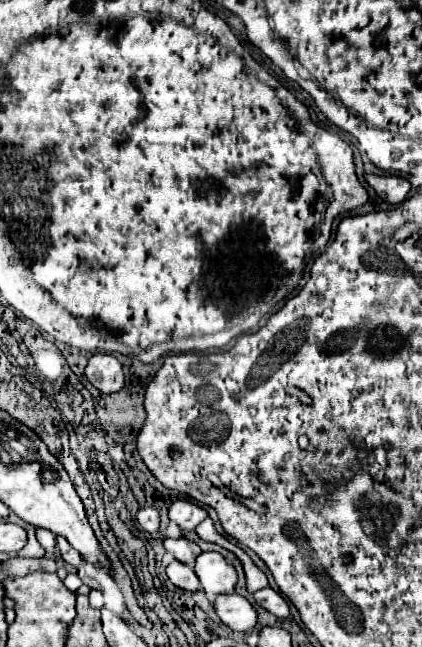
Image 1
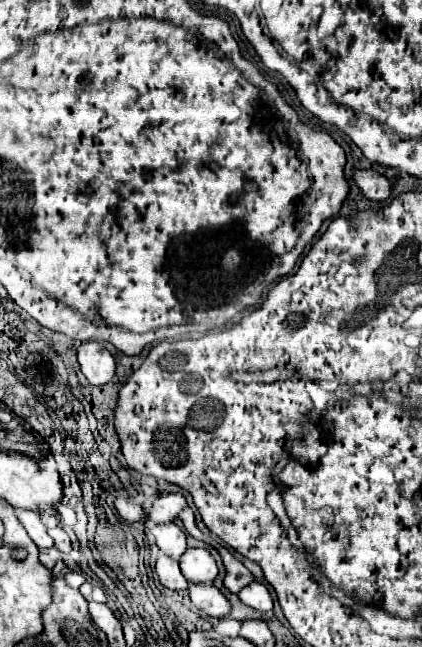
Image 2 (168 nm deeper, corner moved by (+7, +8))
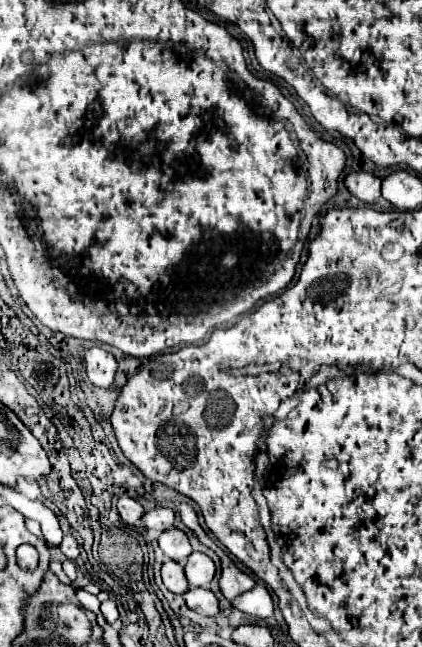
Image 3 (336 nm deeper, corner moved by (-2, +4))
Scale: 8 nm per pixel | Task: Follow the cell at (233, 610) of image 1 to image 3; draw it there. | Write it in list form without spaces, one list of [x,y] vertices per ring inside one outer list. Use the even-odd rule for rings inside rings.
[[[190,587],[184,593],[184,601],[196,613],[202,613],[202,615],[216,615],[218,613],[218,599],[210,589]]]

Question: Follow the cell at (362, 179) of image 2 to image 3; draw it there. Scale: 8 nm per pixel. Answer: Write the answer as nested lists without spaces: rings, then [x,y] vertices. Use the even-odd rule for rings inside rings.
[[[358,171],[358,173],[348,173],[346,179],[344,179],[344,185],[346,189],[358,197],[360,201],[376,207],[376,209],[382,209],[382,211],[392,211],[392,205],[380,195],[380,177],[376,175],[370,175],[370,173],[364,173],[364,171]]]

